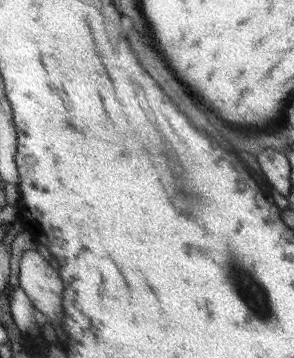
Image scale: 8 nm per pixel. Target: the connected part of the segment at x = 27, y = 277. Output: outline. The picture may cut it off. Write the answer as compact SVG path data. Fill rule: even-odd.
M23 251L21 255L20 285L49 323L63 325L63 279L37 251Z

